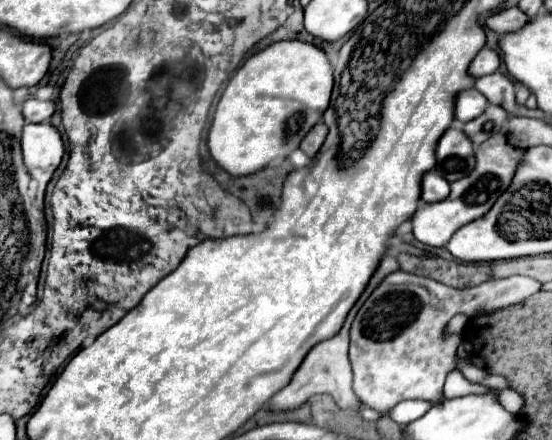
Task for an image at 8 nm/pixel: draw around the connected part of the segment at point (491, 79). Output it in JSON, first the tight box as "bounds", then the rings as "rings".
{"bounds":[475,73,529,115],"rings":[[[491,73],[485,77],[479,77],[475,81],[475,87],[487,97],[491,105],[501,105],[511,115],[529,115],[529,111],[515,103],[515,91],[513,81],[503,73]]]}

